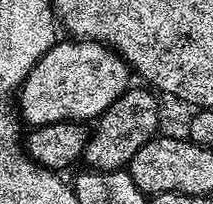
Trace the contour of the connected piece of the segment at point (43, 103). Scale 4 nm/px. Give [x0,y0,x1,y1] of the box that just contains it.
[16,41,132,127]

